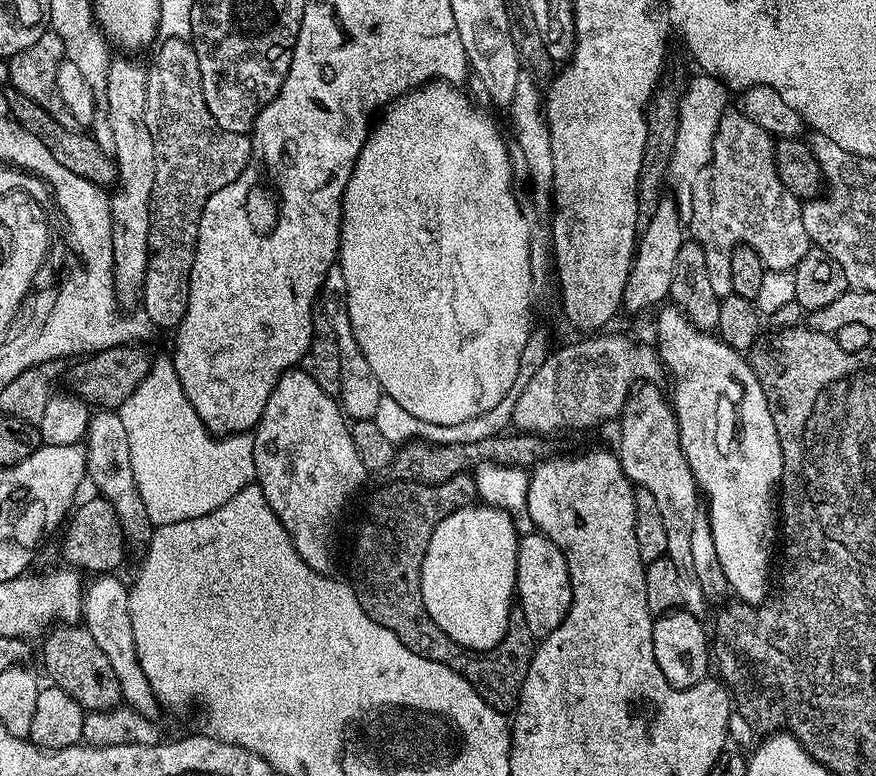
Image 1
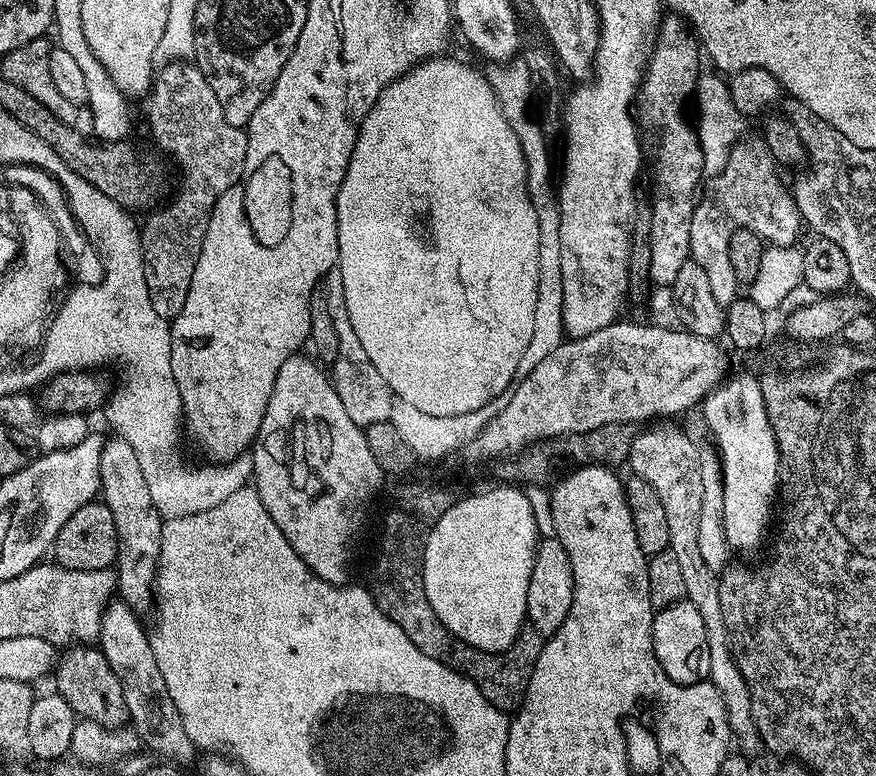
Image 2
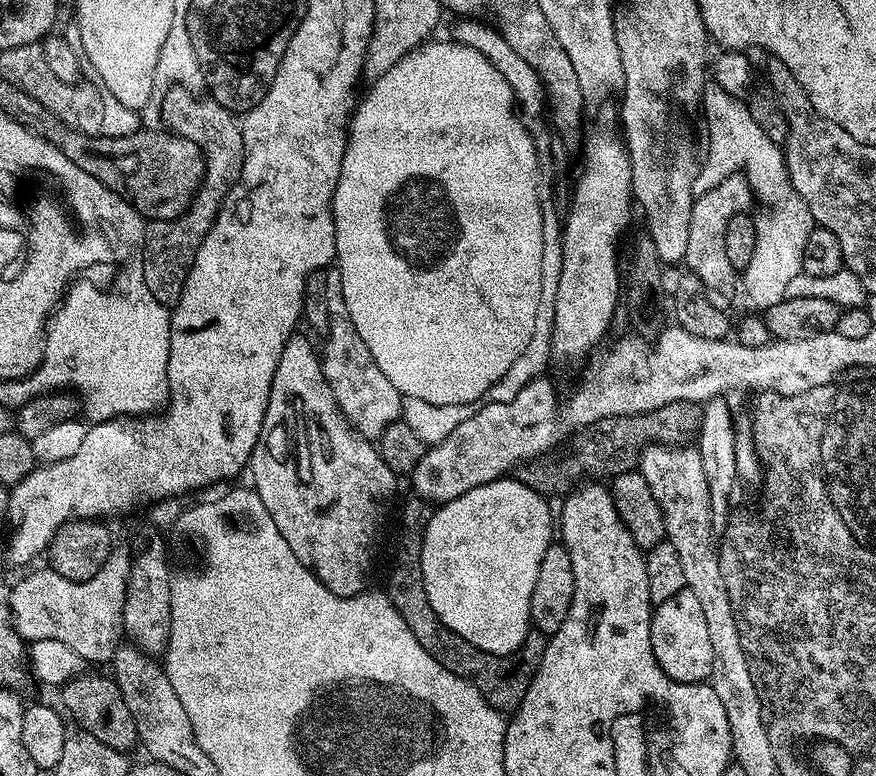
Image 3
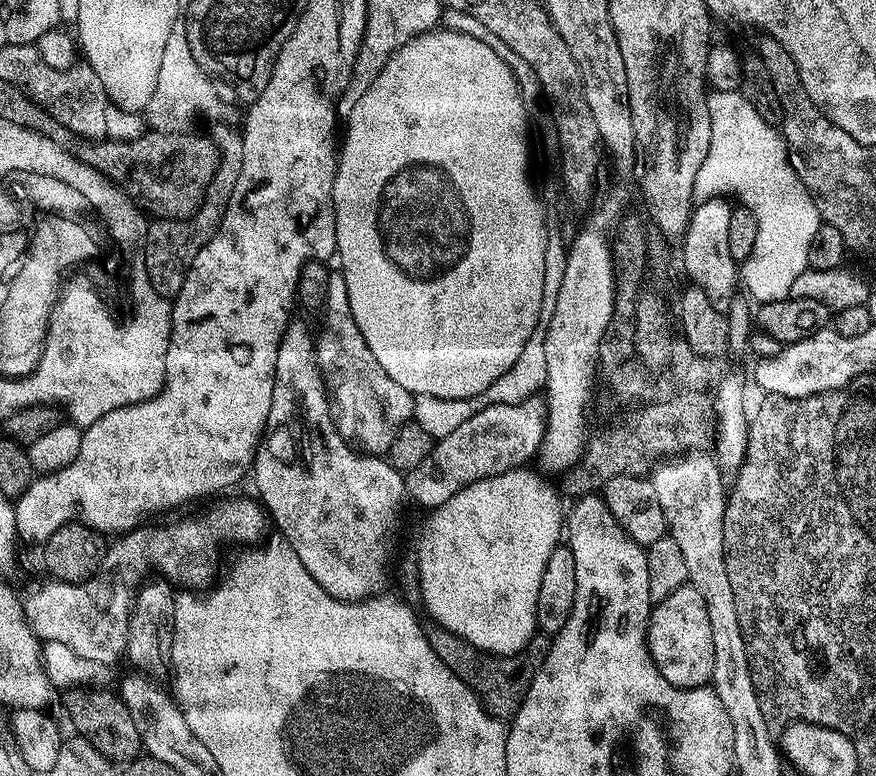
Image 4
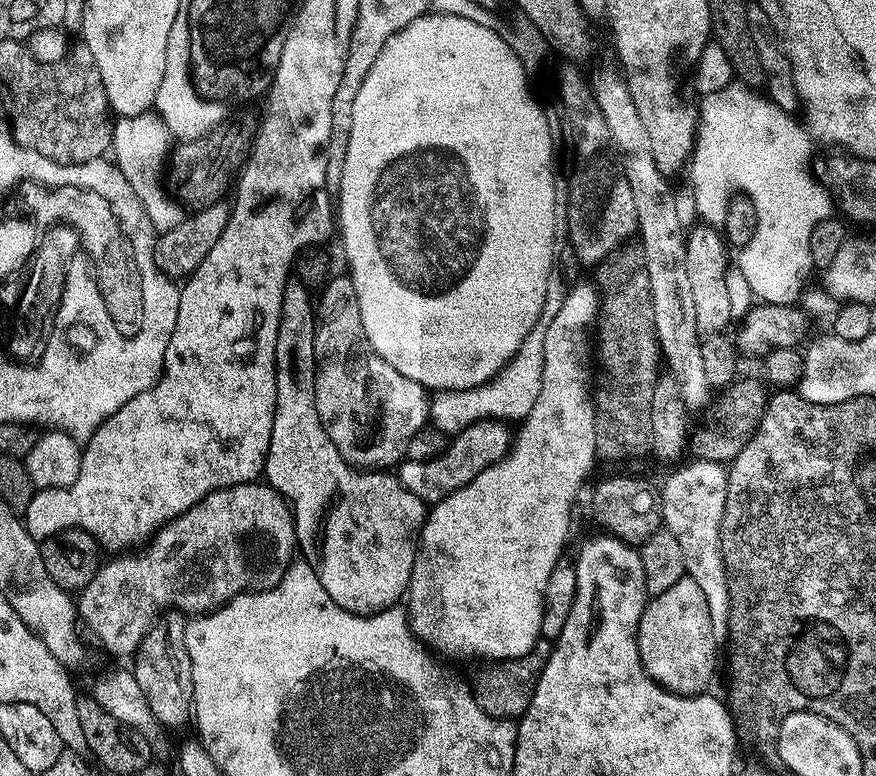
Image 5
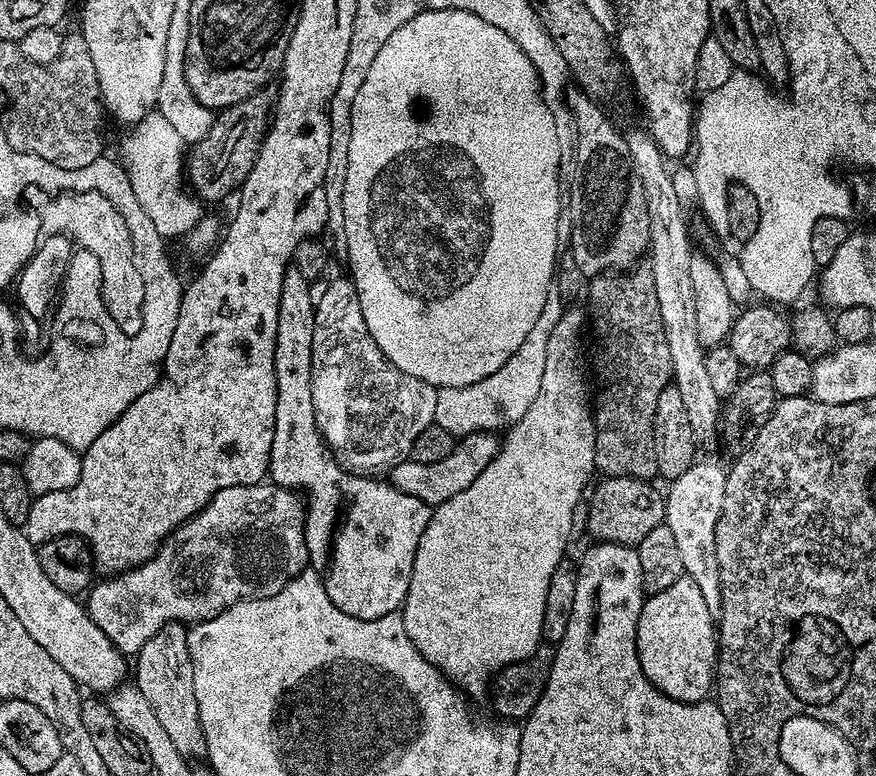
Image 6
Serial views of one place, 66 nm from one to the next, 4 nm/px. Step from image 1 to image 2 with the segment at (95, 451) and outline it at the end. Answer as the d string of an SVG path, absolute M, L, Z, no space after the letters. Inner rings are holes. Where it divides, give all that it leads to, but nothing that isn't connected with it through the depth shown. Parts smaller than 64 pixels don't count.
M121 436L109 437L104 444L102 454L99 456L98 470L100 471L99 495L102 502L114 514L114 526L118 526L118 554L116 555L116 587L119 599L130 606L137 614L151 613L154 608L154 585L156 583L156 567L158 554L162 546L162 526L165 517L154 506L153 489L146 486L144 465L141 457L134 454L134 448Z

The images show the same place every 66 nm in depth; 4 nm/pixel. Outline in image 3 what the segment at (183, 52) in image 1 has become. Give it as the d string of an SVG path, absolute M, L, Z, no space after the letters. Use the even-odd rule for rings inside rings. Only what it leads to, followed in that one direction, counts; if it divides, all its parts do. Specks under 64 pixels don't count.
M173 86L162 97L162 124L167 131L181 136L184 140L193 140L201 148L207 160L207 182L200 185L200 190L192 201L191 208L183 216L173 220L148 220L144 225L144 277L146 286L150 286L150 294L158 298L158 302L169 306L175 305L177 298L182 294L182 286L188 277L190 266L202 246L202 242L208 233L209 224L216 219L217 211L222 203L221 198L227 196L228 189L235 186L242 174L244 165L244 134L231 111L225 108L219 100L200 98L201 95L181 86Z

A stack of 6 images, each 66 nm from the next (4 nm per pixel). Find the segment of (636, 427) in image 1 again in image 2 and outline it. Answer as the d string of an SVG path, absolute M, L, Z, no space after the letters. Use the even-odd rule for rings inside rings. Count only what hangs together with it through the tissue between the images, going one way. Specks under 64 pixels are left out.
M664 422L661 428L648 428L645 432L637 431L632 437L630 454L628 455L627 467L632 467L631 471L638 478L650 482L654 486L658 498L662 498L662 506L666 510L666 522L670 525L669 549L678 558L678 563L682 566L682 579L686 582L685 597L694 606L698 606L698 614L702 614L702 623L706 625L706 642L710 646L710 682L718 689L724 698L726 706L726 718L728 725L732 727L732 735L735 743L740 743L739 751L744 754L753 754L762 748L760 732L756 729L756 722L752 718L752 695L746 686L746 682L740 673L740 665L732 651L730 643L730 632L724 621L722 614L722 598L720 597L720 586L717 573L711 572L702 560L701 551L698 550L698 522L702 509L702 481L699 473L698 448L692 445L692 440L680 428L675 428L675 423Z

